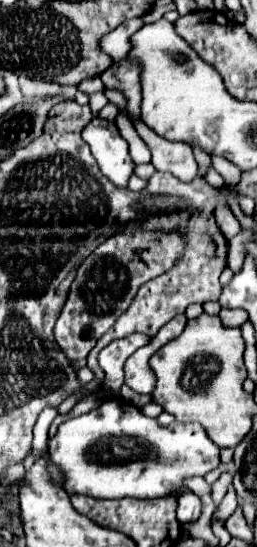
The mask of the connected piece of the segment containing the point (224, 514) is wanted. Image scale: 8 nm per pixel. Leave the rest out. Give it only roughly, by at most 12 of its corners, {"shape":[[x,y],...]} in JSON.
{"shape":[[234,486],[214,512],[214,518],[228,518],[236,510],[236,492]]}

